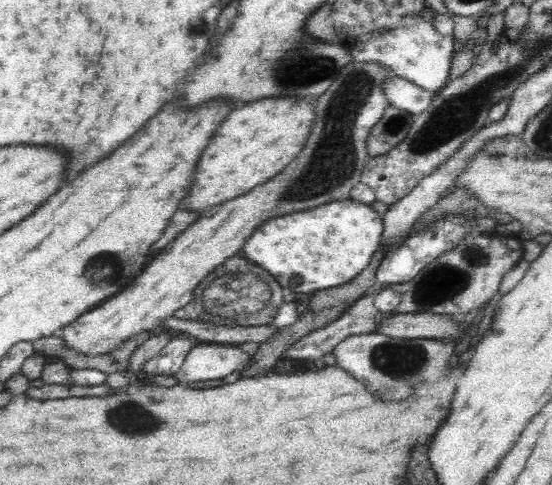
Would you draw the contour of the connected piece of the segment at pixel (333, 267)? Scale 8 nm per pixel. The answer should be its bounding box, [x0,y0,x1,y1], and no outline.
[240,197,381,293]

